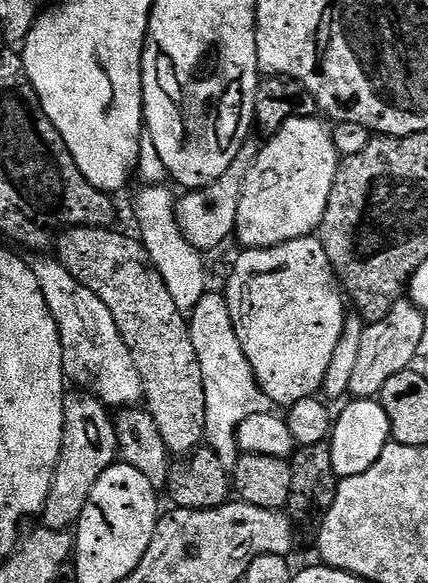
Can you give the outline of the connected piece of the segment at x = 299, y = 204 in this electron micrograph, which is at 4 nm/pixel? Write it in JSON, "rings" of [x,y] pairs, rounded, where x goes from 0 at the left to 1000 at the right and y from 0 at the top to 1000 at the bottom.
{"rings":[[[694,199],[673,209],[654,225],[629,235],[624,247],[610,249],[598,285],[570,312],[570,333],[556,348],[547,405],[577,425],[643,425],[664,415],[682,415],[703,405],[741,400],[752,388],[757,360],[785,312],[794,286],[794,269],[780,249],[780,228],[759,204],[731,199]]]}

